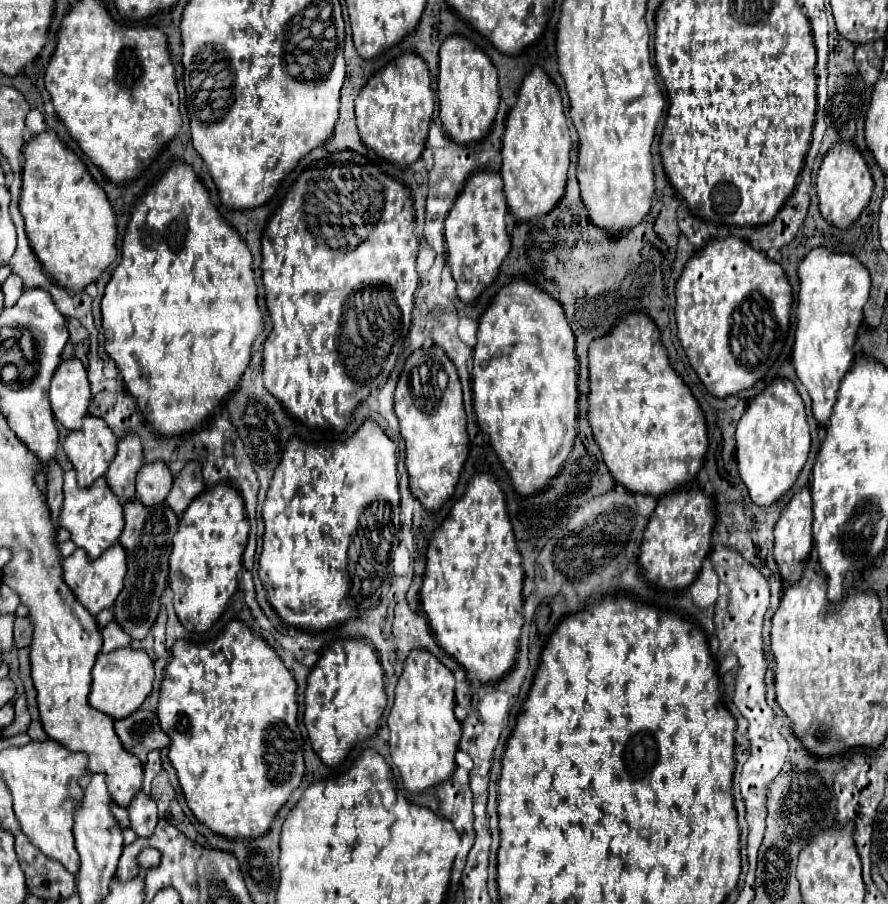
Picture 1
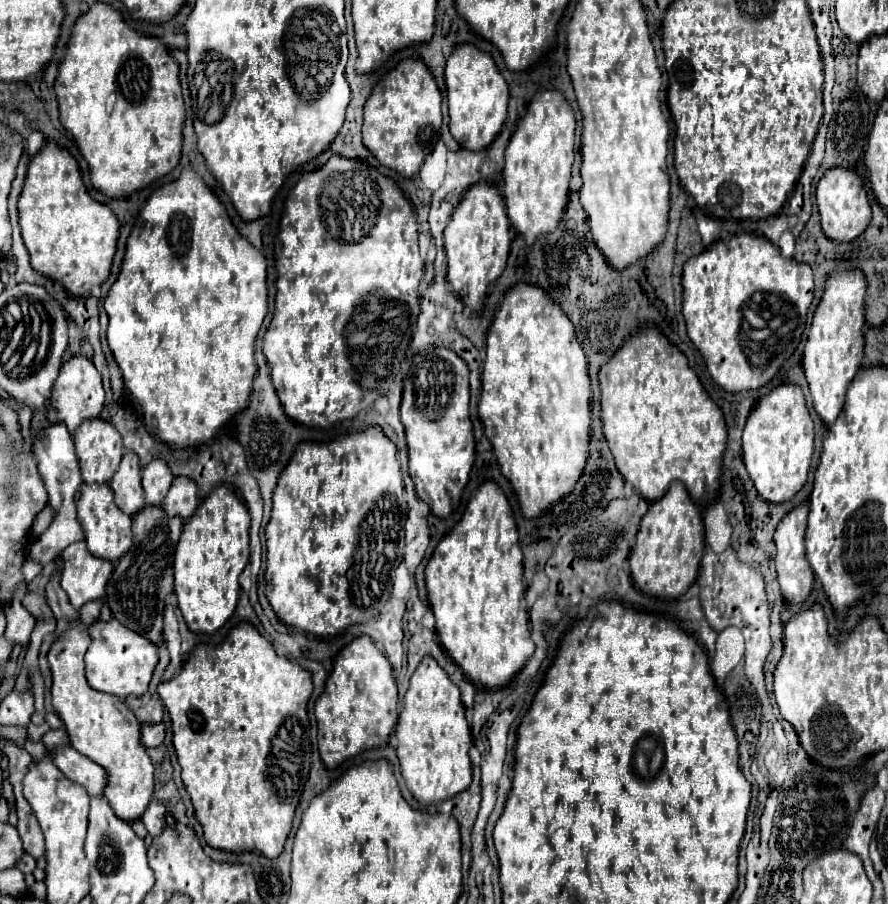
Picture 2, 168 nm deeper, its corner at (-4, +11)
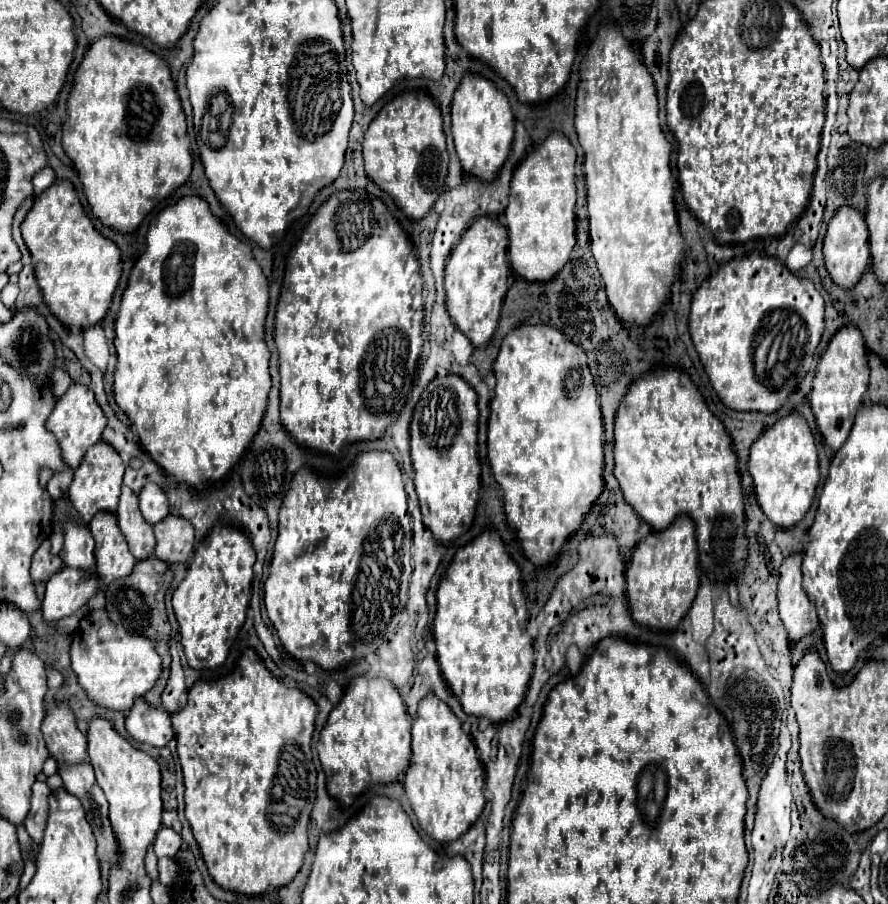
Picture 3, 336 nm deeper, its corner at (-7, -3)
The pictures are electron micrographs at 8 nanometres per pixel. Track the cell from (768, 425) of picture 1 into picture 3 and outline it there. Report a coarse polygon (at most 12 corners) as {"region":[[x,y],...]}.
{"region":[[797,411],[751,445],[763,513],[793,527],[819,483],[813,433]]}

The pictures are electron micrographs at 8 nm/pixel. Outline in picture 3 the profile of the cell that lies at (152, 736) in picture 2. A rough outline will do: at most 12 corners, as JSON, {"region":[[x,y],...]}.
{"region":[[137,699],[125,719],[135,741],[165,747],[171,715]]}

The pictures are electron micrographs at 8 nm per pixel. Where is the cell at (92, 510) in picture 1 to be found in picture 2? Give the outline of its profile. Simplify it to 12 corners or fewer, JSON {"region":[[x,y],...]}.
{"region":[[108,483],[80,487],[78,517],[92,555],[116,563],[132,519]]}

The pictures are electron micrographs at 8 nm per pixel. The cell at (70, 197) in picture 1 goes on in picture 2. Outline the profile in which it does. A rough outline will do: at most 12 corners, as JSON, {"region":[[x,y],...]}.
{"region":[[46,141],[18,217],[34,271],[88,297],[120,235]]}

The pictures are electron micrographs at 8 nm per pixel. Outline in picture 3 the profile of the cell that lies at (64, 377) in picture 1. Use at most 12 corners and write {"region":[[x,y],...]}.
{"region":[[73,383],[47,419],[75,469],[107,417],[95,393]]}

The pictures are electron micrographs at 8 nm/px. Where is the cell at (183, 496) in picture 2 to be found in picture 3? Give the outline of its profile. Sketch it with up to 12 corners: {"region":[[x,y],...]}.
{"region":[[169,515],[155,525],[155,555],[193,557],[193,525]]}

